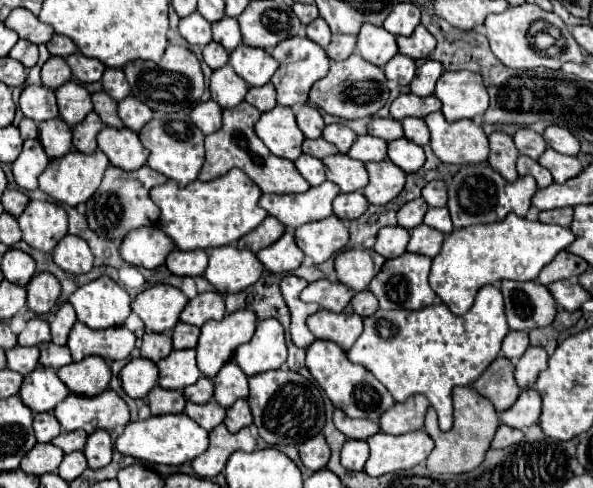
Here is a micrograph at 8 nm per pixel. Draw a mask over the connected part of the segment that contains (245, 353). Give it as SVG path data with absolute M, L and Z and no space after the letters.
M275 318L257 322L253 338L235 350L235 362L247 376L277 370L285 360L287 360L285 332Z

